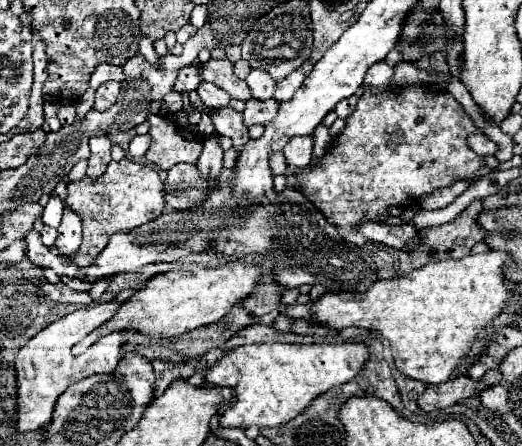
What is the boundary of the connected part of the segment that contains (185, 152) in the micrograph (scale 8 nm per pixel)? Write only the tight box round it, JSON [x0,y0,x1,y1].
[144,114,202,170]

